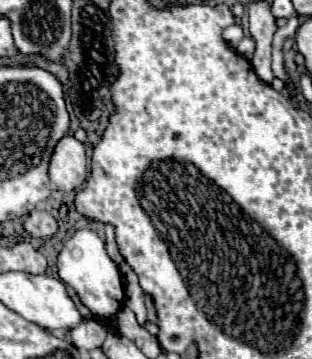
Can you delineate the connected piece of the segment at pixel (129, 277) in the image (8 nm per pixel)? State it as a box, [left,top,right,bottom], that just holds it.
[121,262,147,324]

